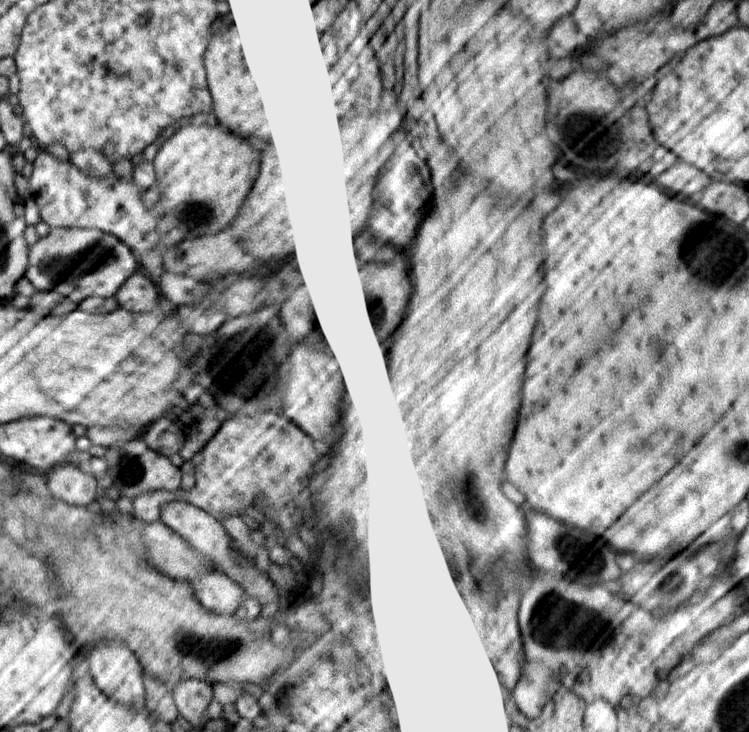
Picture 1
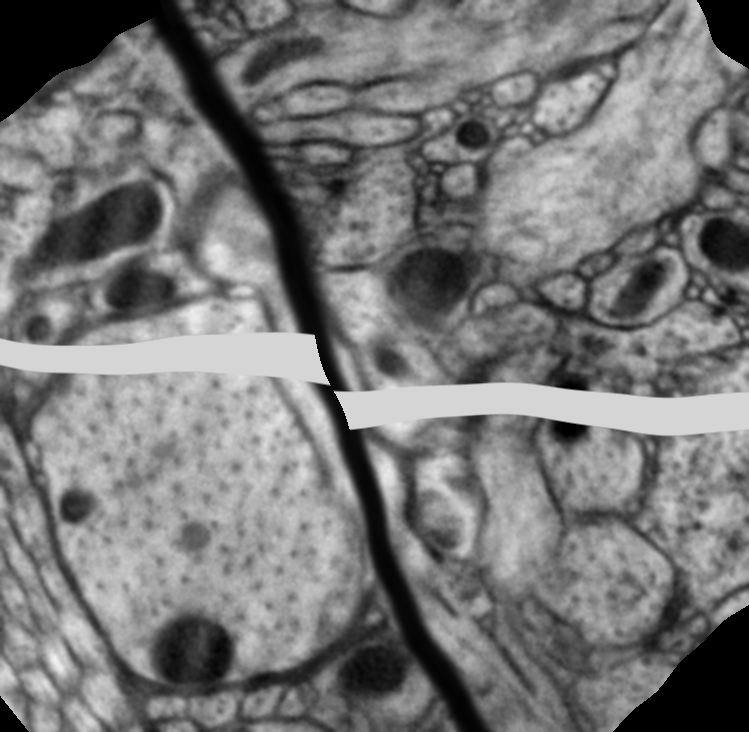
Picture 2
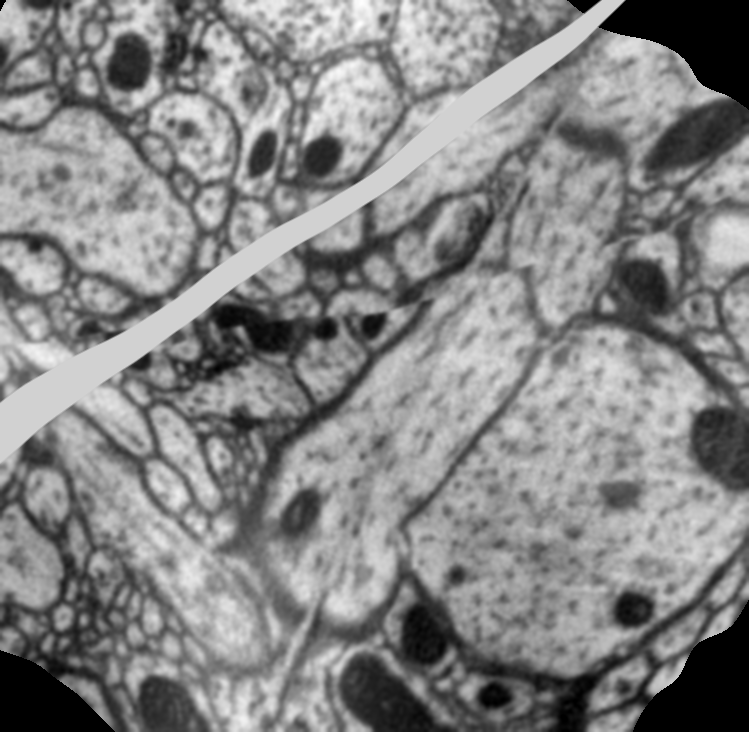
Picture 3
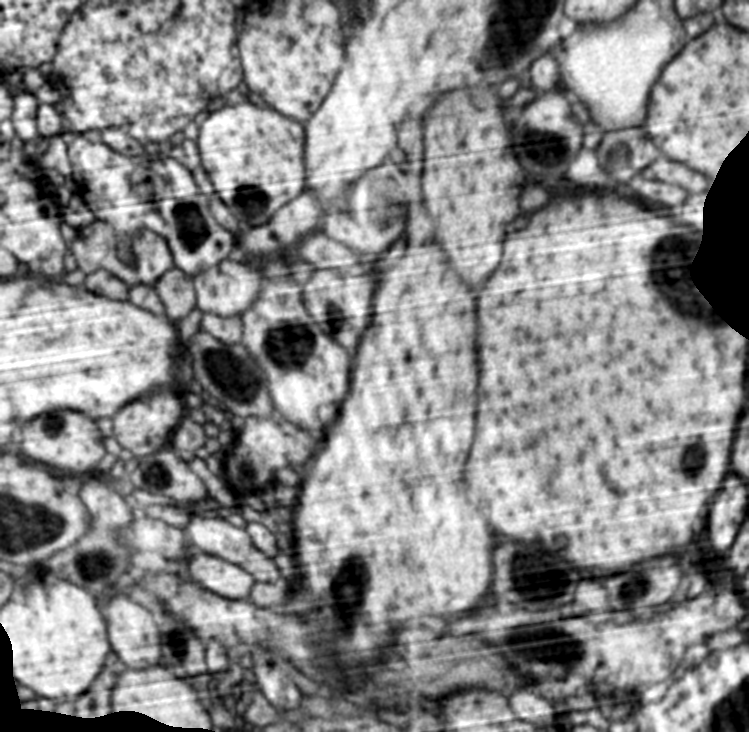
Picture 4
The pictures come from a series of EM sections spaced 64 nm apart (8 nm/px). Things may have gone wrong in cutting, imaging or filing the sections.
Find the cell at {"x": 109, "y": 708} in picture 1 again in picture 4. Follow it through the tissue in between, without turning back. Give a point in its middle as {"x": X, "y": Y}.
{"x": 158, "y": 712}

